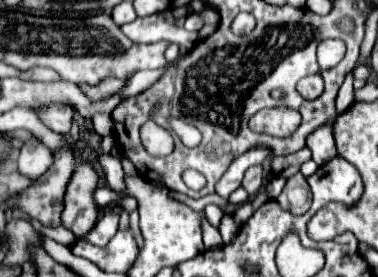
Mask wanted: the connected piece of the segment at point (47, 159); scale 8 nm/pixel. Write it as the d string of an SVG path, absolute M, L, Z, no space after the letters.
M33 136L33 138L23 142L23 148L21 148L17 164L19 164L21 174L25 174L29 178L39 178L51 168L53 160L55 160L53 150L47 148L43 142L39 142Z

